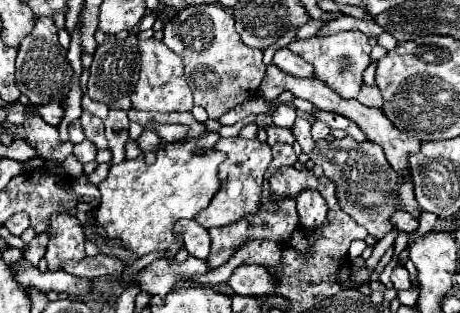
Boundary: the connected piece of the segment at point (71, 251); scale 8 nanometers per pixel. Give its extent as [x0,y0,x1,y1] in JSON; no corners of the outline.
[45,214,85,270]

